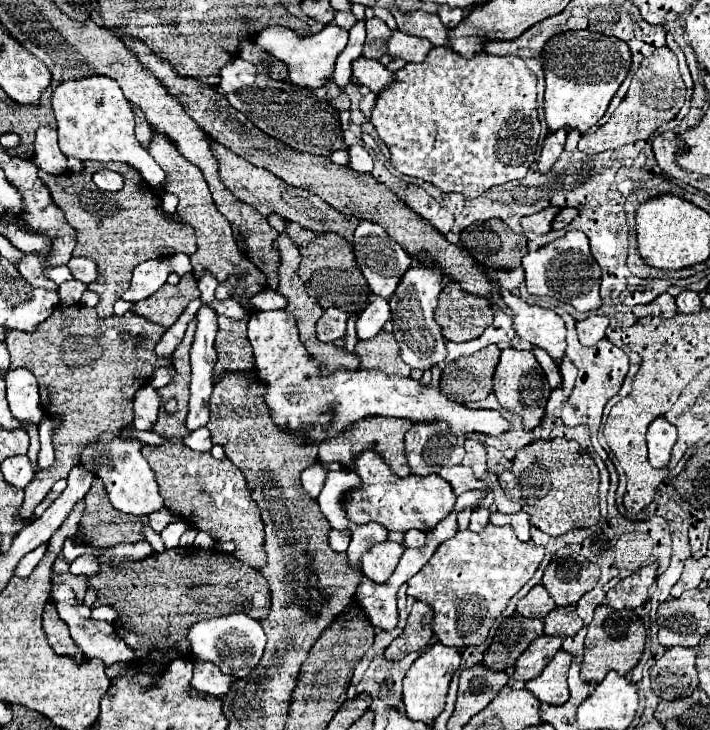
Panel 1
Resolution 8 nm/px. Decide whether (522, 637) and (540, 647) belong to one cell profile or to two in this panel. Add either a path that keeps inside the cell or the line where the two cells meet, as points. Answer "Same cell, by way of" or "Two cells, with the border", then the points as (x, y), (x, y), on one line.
Two cells, with the border (514, 667), (517, 658), (519, 658), (519, 656), (529, 647), (529, 644), (531, 644), (531, 642), (533, 642), (535, 638), (544, 635)

